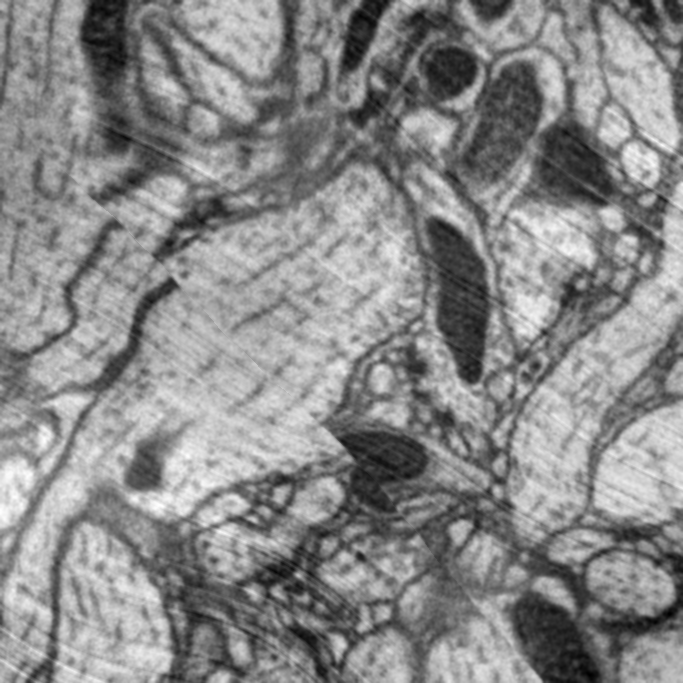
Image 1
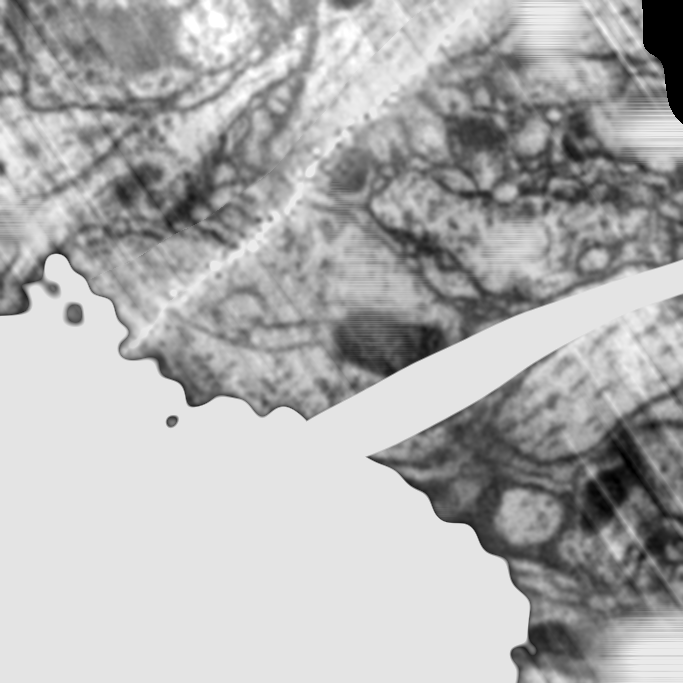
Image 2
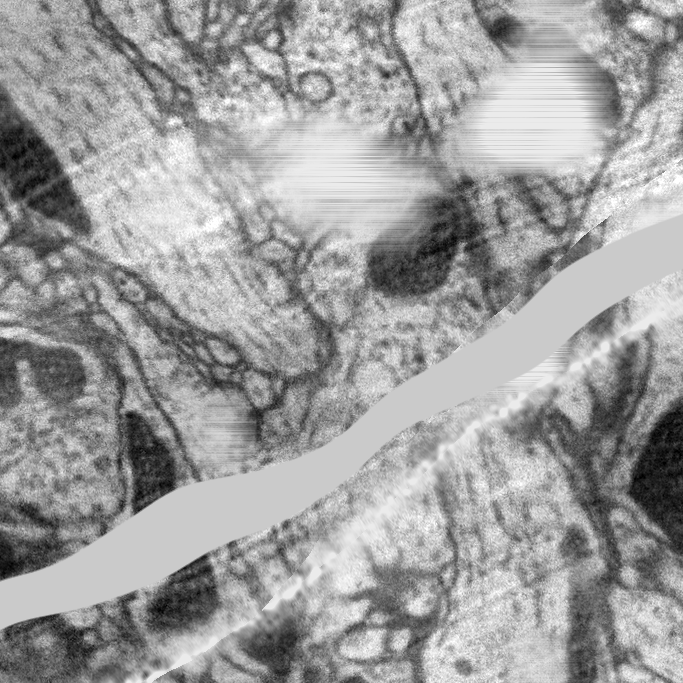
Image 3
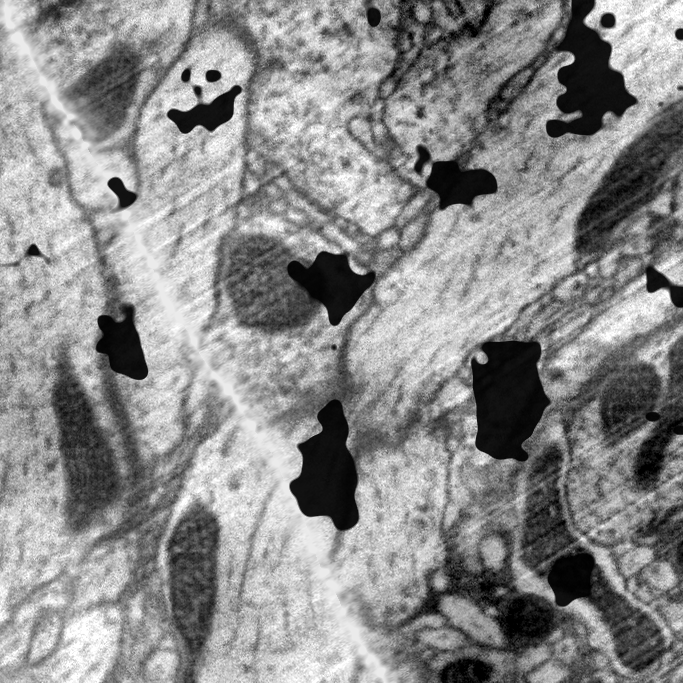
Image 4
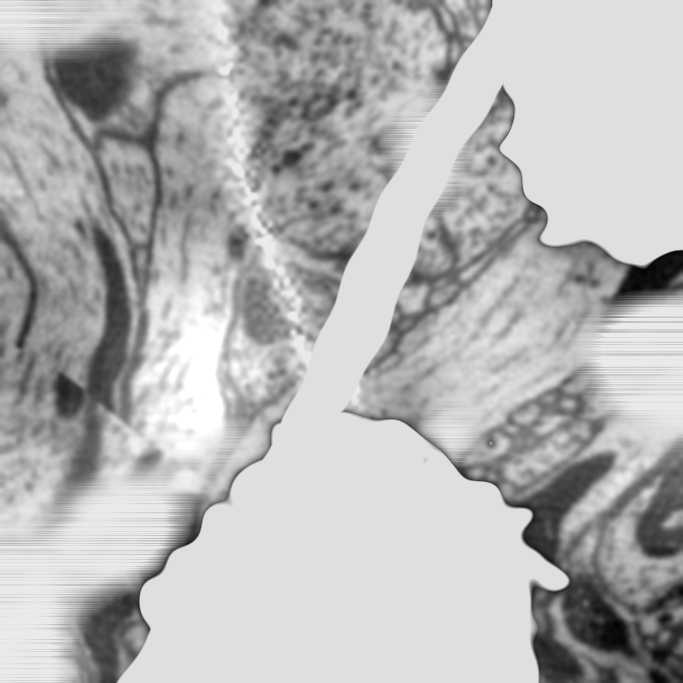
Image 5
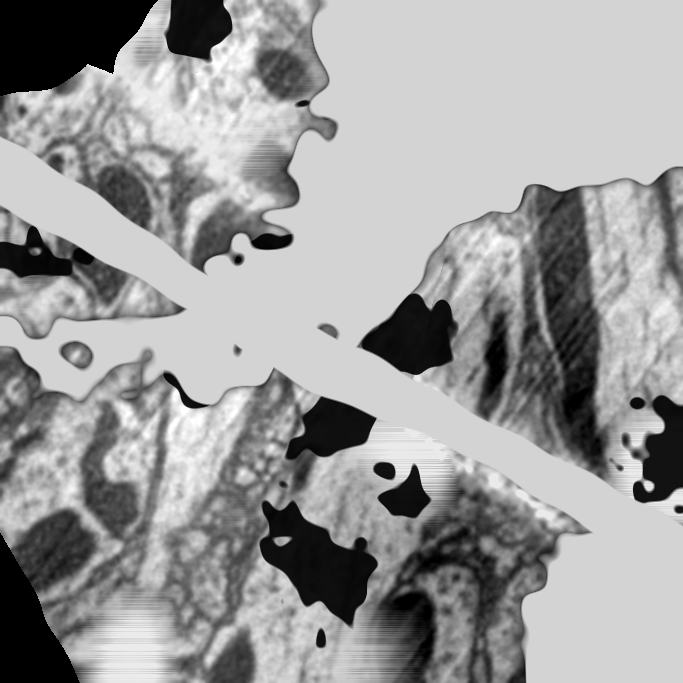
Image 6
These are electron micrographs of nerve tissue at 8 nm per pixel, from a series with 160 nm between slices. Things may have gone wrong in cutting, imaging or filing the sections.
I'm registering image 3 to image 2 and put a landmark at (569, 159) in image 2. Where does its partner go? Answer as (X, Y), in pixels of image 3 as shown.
(263, 36)

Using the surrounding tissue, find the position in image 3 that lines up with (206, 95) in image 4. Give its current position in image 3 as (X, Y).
(467, 78)

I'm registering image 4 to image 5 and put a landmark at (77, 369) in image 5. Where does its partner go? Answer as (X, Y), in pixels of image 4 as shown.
(30, 335)

